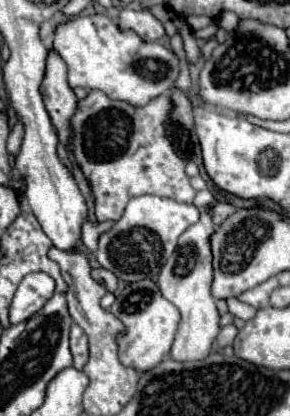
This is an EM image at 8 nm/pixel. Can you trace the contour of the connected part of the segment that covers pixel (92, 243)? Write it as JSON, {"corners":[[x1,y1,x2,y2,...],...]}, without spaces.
{"corners":[[106,221,106,223,86,223,86,227,82,227,82,243,90,249,90,251,96,251,98,247,98,237,108,231,114,223,112,221]]}

